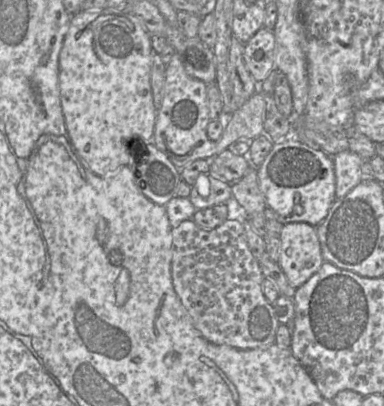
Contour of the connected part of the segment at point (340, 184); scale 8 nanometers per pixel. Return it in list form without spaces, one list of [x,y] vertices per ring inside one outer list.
[[[345,150],[332,156],[336,179],[336,199],[344,198],[361,182],[361,165],[364,159],[358,154]]]

